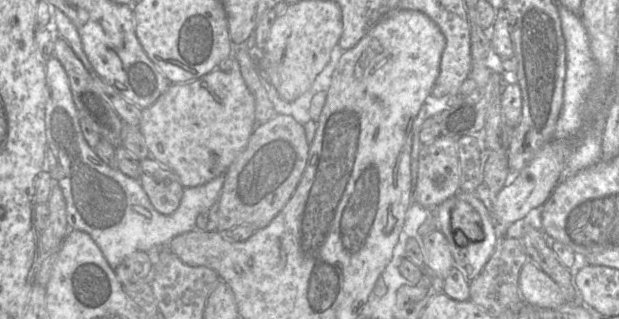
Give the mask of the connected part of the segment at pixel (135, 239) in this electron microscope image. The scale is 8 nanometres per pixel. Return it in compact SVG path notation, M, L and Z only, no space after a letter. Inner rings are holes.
M55 57L46 61L45 131L47 142L42 171L50 173L59 183L66 202L69 229L88 233L113 269L136 251L147 252L154 246L168 245L172 238L196 230L197 217L218 202L224 175L219 175L200 186L184 188L180 204L172 214L164 215L158 212L150 203L138 180L123 174L117 168L111 168L86 142L81 131L78 110L72 97L68 76Z

